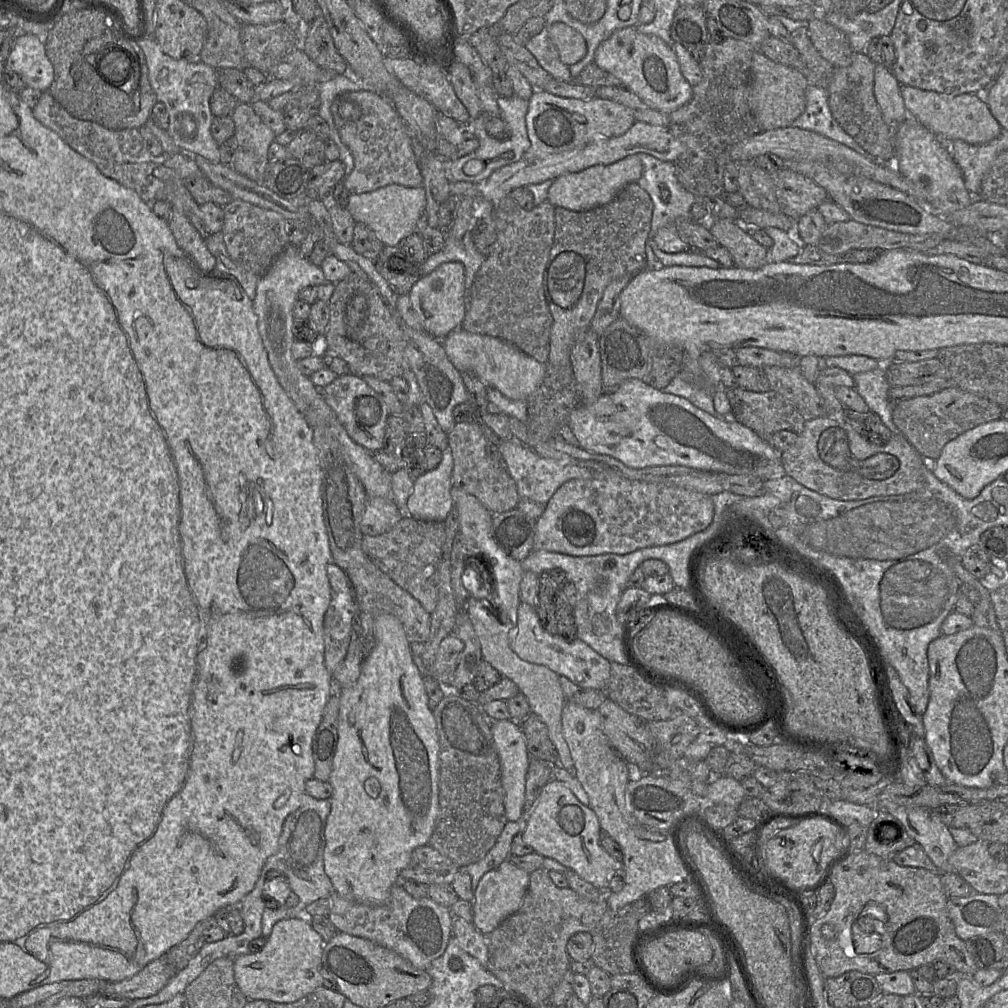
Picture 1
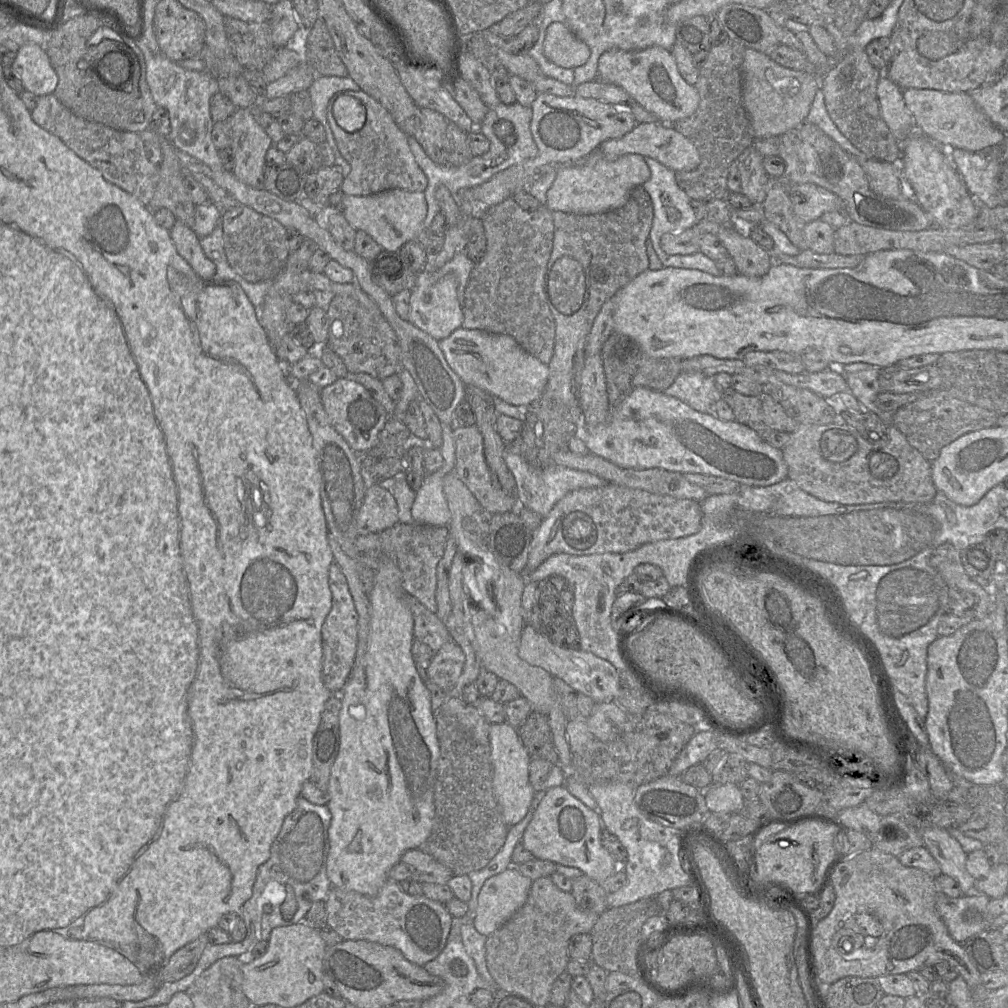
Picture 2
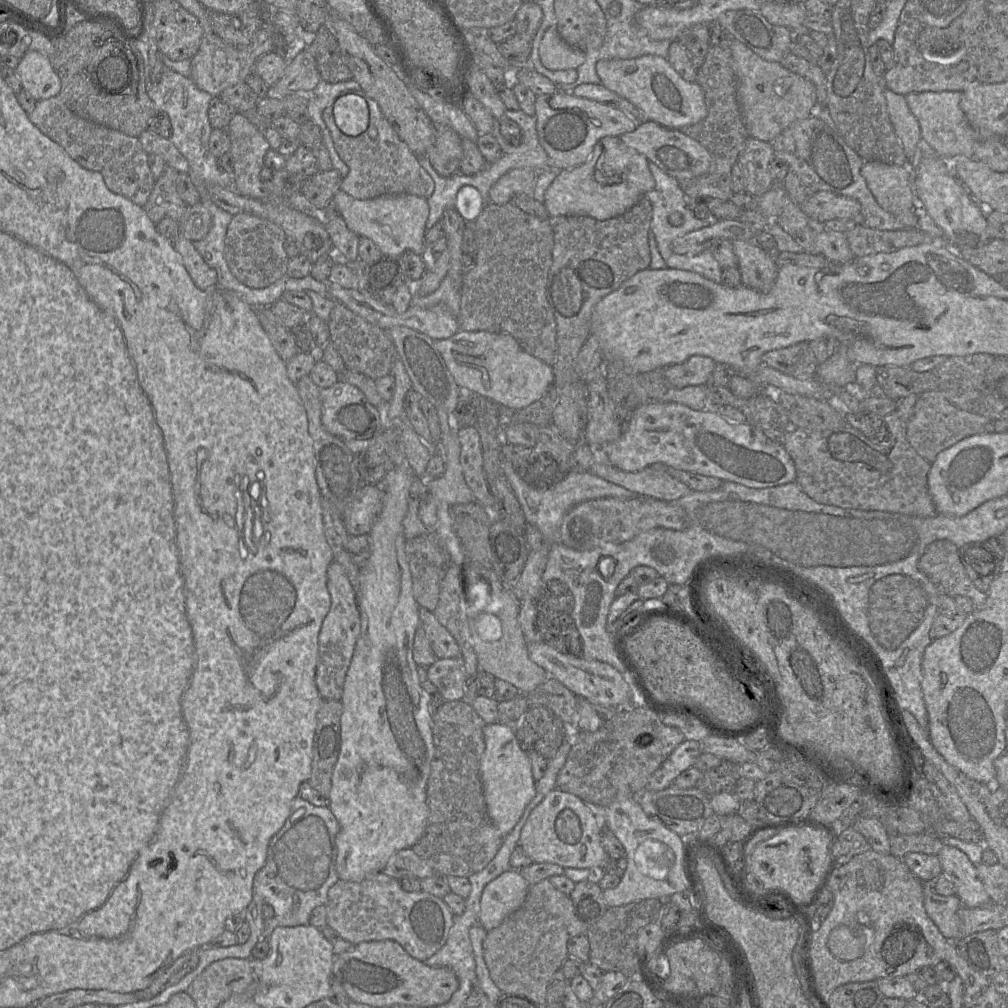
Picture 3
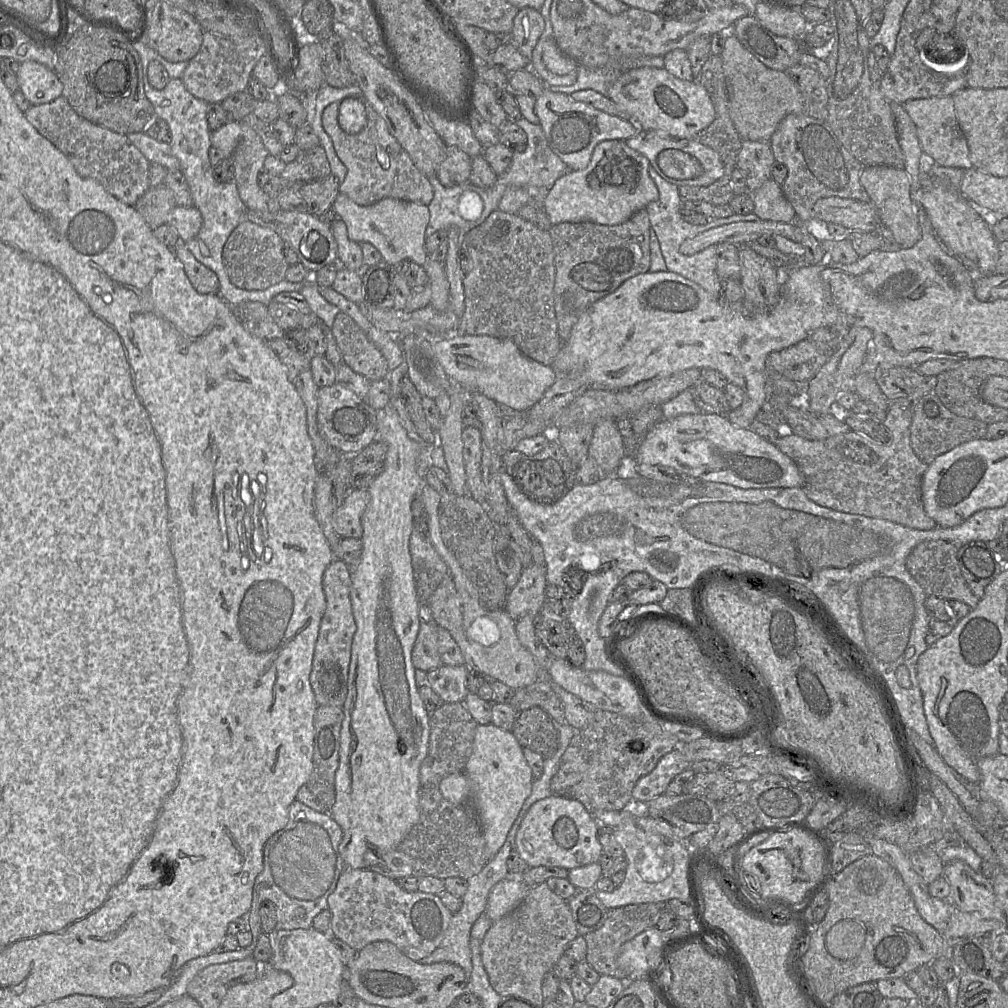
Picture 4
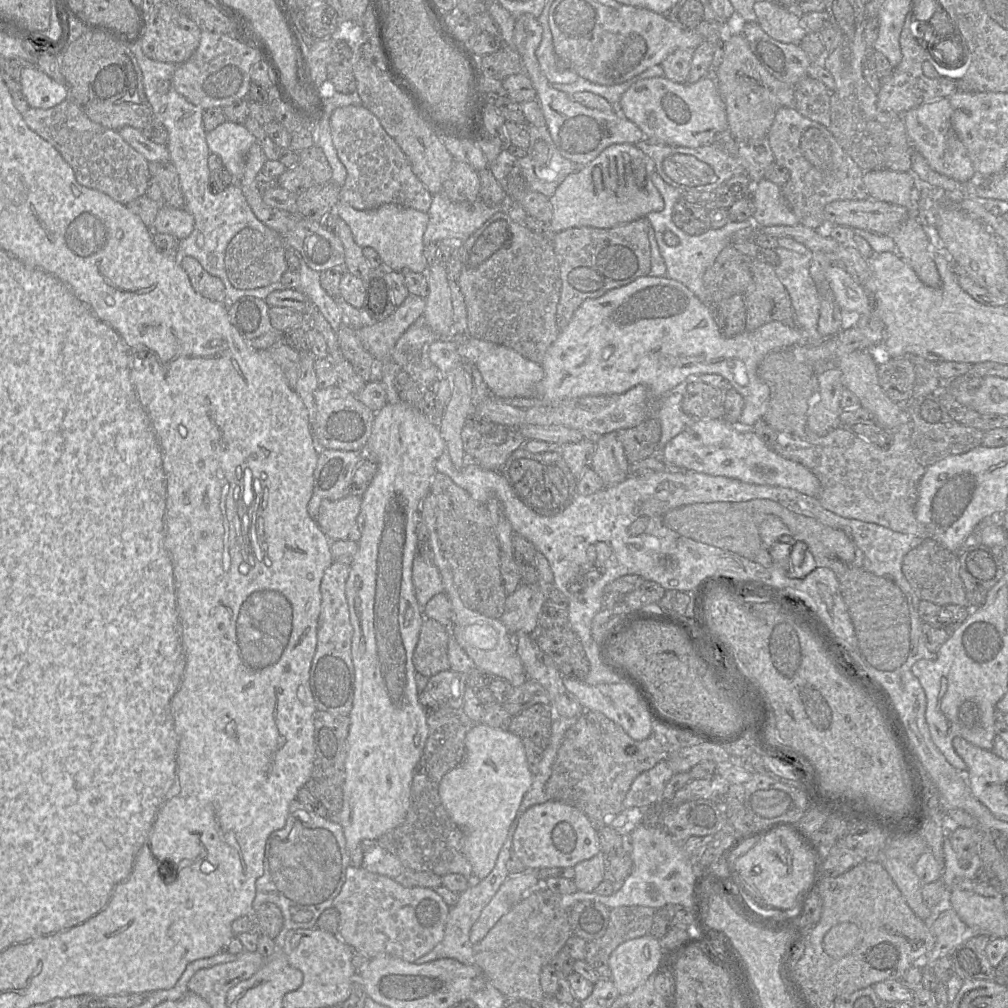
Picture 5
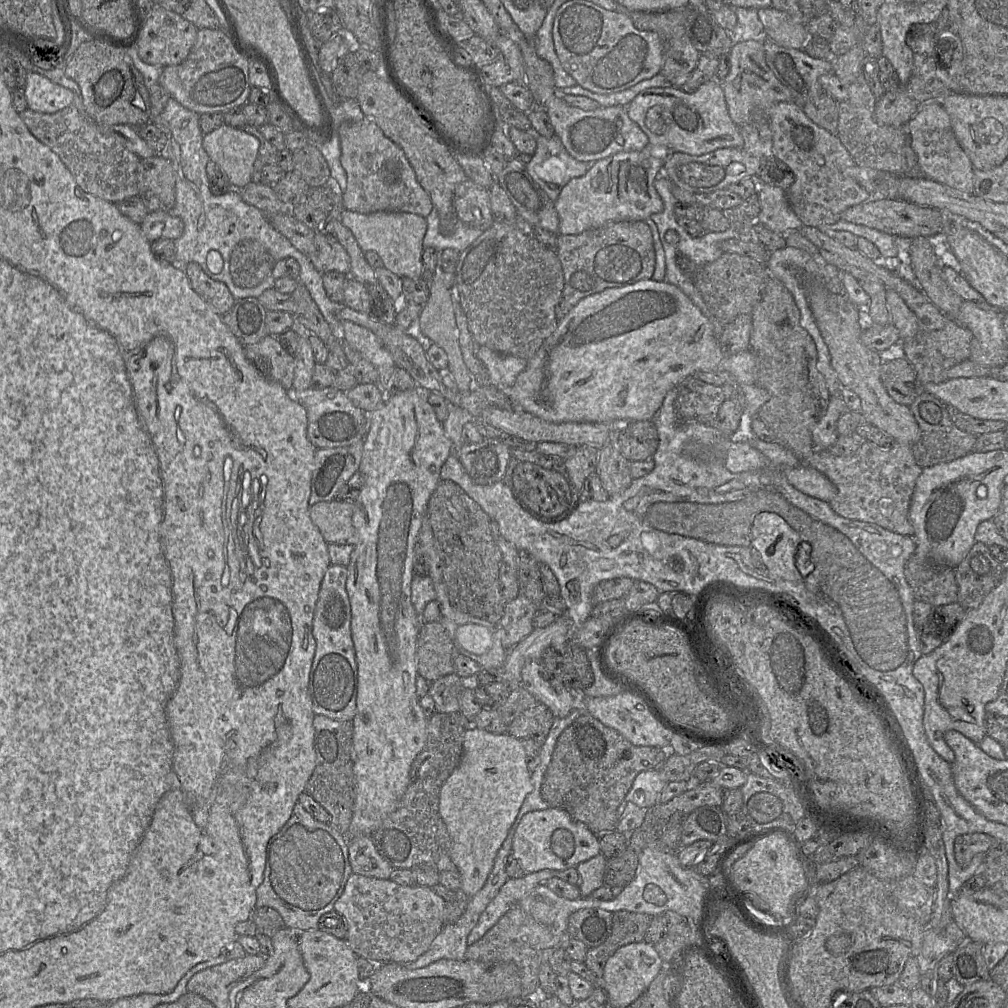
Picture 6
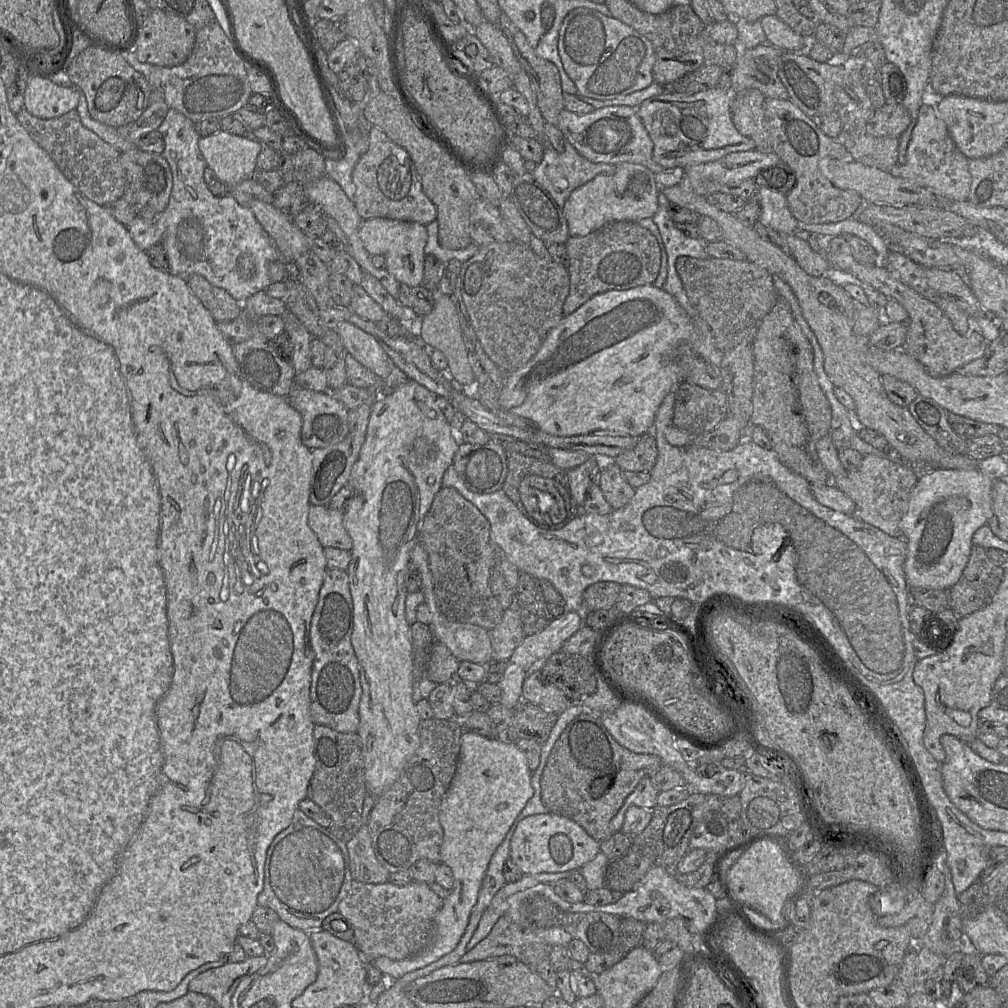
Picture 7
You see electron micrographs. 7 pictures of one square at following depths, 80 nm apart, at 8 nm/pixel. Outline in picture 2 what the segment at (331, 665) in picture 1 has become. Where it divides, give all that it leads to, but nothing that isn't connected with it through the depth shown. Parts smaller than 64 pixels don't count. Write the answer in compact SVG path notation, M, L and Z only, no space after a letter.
M335 562L329 567L329 587L332 604L321 628L323 648L322 680L325 687L332 694L339 694L346 684L355 662L358 614L347 579Z

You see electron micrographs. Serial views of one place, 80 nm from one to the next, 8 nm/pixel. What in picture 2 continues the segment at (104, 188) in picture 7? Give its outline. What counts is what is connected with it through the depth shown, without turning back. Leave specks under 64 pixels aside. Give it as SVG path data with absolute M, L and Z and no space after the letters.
M53 94L40 96L36 107L31 111L31 116L36 124L59 137L76 155L100 171L105 180L148 206L160 179L160 165L153 164L146 157L140 133L116 130L81 118L65 107Z

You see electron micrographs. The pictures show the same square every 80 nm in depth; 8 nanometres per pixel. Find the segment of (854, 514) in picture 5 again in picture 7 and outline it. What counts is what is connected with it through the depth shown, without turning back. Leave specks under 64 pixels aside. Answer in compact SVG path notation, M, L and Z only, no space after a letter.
M870 454L863 457L861 467L857 471L847 471L831 479L831 482L855 503L856 508L852 516L892 537L902 537L900 521L907 511L910 493L917 480L918 476L909 464Z

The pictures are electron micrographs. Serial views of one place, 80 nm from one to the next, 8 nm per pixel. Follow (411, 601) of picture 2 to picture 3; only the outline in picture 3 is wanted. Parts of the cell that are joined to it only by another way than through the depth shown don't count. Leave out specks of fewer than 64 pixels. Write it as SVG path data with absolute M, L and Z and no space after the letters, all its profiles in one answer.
M419 609L420 627L428 637L431 648L438 659L461 656L459 646L449 631L437 620L434 613Z

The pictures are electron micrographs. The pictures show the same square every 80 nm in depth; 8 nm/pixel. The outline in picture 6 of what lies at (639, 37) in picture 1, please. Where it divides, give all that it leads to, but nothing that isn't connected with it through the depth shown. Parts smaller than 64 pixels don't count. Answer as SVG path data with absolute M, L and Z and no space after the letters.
M716 79L701 85L692 93L686 93L673 85L648 88L640 92L626 109L631 120L647 135L651 146L650 154L655 158L664 159L673 152L703 155L721 148L742 149L744 144L739 127L730 117L722 84Z

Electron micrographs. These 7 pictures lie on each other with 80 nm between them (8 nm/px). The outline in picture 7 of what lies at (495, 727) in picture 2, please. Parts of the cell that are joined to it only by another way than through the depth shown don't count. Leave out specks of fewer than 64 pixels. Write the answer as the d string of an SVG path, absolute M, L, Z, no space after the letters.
M463 731L457 770L439 810L439 821L444 833L440 861L452 870L454 887L450 895L443 899L442 907L435 916L435 931L427 947L403 960L387 957L374 959L373 965L385 977L400 979L455 949L477 902L492 855L532 796L531 771L524 752L515 742Z

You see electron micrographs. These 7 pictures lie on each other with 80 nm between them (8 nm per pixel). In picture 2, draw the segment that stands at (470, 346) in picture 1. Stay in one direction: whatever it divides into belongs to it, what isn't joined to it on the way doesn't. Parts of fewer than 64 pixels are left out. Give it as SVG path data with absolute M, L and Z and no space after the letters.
M460 327L439 341L445 359L465 386L474 386L514 406L528 406L544 392L548 365L528 353L507 334Z

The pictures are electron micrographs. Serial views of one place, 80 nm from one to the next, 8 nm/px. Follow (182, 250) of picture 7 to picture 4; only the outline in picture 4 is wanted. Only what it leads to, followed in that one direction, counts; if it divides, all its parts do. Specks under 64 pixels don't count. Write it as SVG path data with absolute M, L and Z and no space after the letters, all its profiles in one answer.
M180 78L170 79L161 90L150 84L144 84L144 93L151 102L155 116L162 118L169 126L170 147L172 153L180 162L180 169L189 186L193 205L202 216L203 222L197 235L184 242L185 247L204 266L211 269L218 277L218 294L230 306L245 301L261 302L268 305L281 292L299 292L303 282L289 282L282 280L265 290L244 290L231 283L222 260L222 251L231 232L243 221L247 220L247 207L242 202L234 179L227 183L219 183L213 177L214 167L209 160L211 147L211 130L207 121L207 102L196 98L187 91Z

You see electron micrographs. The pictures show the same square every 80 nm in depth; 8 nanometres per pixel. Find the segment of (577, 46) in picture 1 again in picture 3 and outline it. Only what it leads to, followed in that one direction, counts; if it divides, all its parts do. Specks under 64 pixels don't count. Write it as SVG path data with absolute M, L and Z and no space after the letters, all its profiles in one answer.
M549 27L539 46L542 65L550 71L577 70L586 60L585 52L567 44L557 27Z

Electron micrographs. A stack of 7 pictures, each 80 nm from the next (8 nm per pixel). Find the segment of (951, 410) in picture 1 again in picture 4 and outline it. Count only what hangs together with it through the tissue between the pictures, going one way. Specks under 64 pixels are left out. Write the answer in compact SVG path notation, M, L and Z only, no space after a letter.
M934 392L924 395L917 404L910 426L910 443L916 456L930 465L936 457L965 442L986 437L988 424L955 415Z

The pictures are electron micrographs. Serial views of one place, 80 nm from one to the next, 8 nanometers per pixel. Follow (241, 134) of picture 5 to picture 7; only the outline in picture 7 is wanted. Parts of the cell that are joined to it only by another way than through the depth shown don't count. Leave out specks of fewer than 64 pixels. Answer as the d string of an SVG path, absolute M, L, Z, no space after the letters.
M220 130L213 135L200 137L198 146L206 165L229 187L249 179L257 170L260 144L243 135Z

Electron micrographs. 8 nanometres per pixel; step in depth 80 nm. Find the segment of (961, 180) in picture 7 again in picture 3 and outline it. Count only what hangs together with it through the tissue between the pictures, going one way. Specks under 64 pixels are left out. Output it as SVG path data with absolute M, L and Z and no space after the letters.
M919 92L910 93L905 98L919 122L923 147L945 159L958 155L973 158L978 137L961 109L962 92Z

